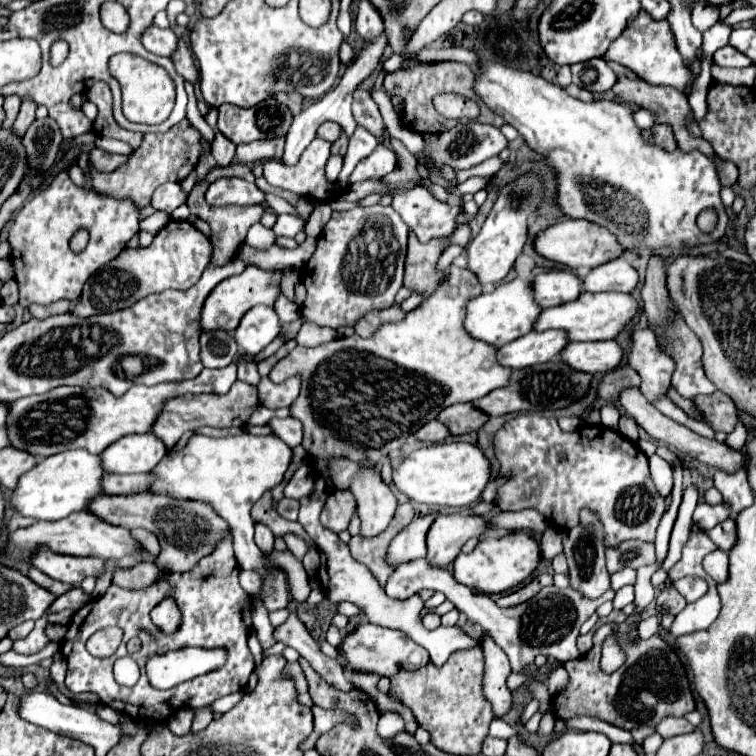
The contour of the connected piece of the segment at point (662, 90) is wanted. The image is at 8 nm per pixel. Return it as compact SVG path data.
M608 61L608 65L614 69L614 73L618 75L618 81L616 85L612 87L612 91L616 93L618 99L622 101L628 101L628 103L636 103L638 107L644 107L644 109L650 109L656 113L658 117L658 123L670 123L672 129L674 129L674 135L676 135L676 141L678 141L678 147L680 149L700 149L704 155L712 157L714 155L714 149L708 145L708 141L704 139L694 139L688 131L686 131L686 125L684 125L684 119L686 117L692 117L692 111L690 111L690 105L688 105L688 99L676 91L674 87L666 87L666 85L650 85L646 81L642 81L636 73L632 73L628 67L624 65L618 65L618 63L612 63Z

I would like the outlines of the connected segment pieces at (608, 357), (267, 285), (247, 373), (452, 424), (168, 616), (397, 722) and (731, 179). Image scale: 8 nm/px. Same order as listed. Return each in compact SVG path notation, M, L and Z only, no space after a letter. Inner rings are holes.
M594 341L594 343L568 343L560 351L560 359L584 373L608 373L618 367L622 349L616 341Z
M246 267L240 275L220 281L210 291L210 295L206 297L206 301L202 305L200 329L202 331L218 331L218 329L234 331L236 325L240 323L240 317L244 317L244 313L248 309L252 309L254 305L274 305L278 293L280 293L280 279L282 279L282 271L268 273L258 267Z
M240 361L238 363L238 379L256 387L260 383L260 373L252 361Z
M458 403L442 409L436 419L448 427L450 435L464 435L470 431L478 431L488 421L488 415L472 409L470 403Z
M164 599L156 609L152 610L150 617L153 623L164 633L174 633L180 627L180 609L176 605L176 601L172 599Z
M386 713L380 717L380 735L383 739L394 739L400 731L404 731L404 721L398 713Z
M716 161L716 165L718 165L718 173L720 173L722 185L734 185L738 181L738 167L734 163L730 163L730 161L718 163Z

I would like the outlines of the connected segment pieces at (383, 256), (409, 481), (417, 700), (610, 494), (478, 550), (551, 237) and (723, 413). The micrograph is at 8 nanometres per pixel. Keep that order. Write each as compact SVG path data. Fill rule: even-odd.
M372 205L334 211L322 229L314 255L308 265L304 265L302 283L306 285L308 295L300 309L300 317L282 325L280 335L284 341L294 339L304 323L316 323L332 329L344 325L352 327L360 315L372 309L390 307L398 289L403 286L408 230L392 207Z
M454 441L454 443L434 443L412 451L392 473L394 485L412 501L426 505L444 507L470 507L478 501L482 489L490 479L490 463L480 451L480 447Z
M478 643L470 649L452 653L442 667L428 663L426 667L416 671L396 673L390 679L390 693L412 709L416 721L430 733L430 741L438 749L452 755L476 755L494 719L492 709L488 709L488 701L484 701L482 695L482 675L484 651L482 643Z
M522 413L506 421L494 435L494 455L500 463L500 473L506 475L506 483L498 487L494 505L502 511L536 509L544 515L550 525L568 531L578 525L580 509L588 507L598 515L604 527L604 545L614 547L628 539L640 539L644 543L654 543L656 527L666 511L666 499L656 493L648 471L648 457L638 449L634 441L622 433L608 429L604 425L580 425L576 431L566 433L558 427L554 417L540 417L534 413Z
M514 531L512 535L506 535L502 539L486 537L474 547L474 551L460 553L454 559L452 577L478 593L504 593L508 589L524 583L532 575L532 571L536 569L538 563L540 563L538 541L524 531Z
M564 219L560 223L542 229L534 237L534 249L540 257L554 263L562 263L570 269L578 269L578 267L594 269L596 265L602 265L604 261L610 261L612 257L620 257L624 253L624 249L616 245L616 239L610 235L608 229L600 229L600 225L588 223L584 219Z
M716 391L716 393L712 393L712 397L696 395L696 397L692 397L692 403L698 409L700 417L714 431L724 431L724 433L734 431L734 425L738 423L738 411L736 411L736 405L730 397Z

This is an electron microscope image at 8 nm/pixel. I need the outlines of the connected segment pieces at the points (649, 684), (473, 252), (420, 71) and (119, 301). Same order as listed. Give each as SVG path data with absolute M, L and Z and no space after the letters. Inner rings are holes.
M636 605L634 612L620 625L607 623L596 631L594 647L576 661L570 663L570 685L556 695L556 717L570 719L576 715L594 715L610 725L632 731L634 727L650 725L656 727L664 717L684 717L696 709L692 687L686 675L686 665L682 663L678 651L662 639L660 633L650 639L630 641L632 628L641 618ZM615 634L618 644L627 654L626 663L612 675L600 669L600 649L604 640Z
M534 173L518 177L516 181L512 181L510 185L506 185L500 191L480 233L466 247L468 271L476 275L480 285L498 283L508 275L508 271L512 269L512 263L516 261L516 257L520 255L520 251L526 243L528 217L532 217L536 213L536 205L540 203L540 197L542 197L542 183Z
M450 61L434 63L434 65L414 63L406 71L388 73L386 81L384 81L384 87L386 87L386 91L390 95L400 95L404 99L406 109L402 113L402 121L404 121L404 125L408 125L410 129L414 129L418 133L442 133L442 131L448 131L452 127L450 119L444 119L444 117L436 115L436 109L432 105L432 97L438 95L438 93L460 93L460 95L466 95L466 97L474 99L476 103L480 101L480 117L478 117L478 121L494 125L494 127L502 127L504 119L498 113L494 113L490 107L486 107L484 101L476 95L474 81L476 81L476 73L464 63L450 63Z
M168 221L168 225L154 237L146 249L126 249L108 265L98 269L84 285L80 301L72 307L76 317L92 317L132 307L146 295L164 289L190 289L210 263L210 239L188 221Z

